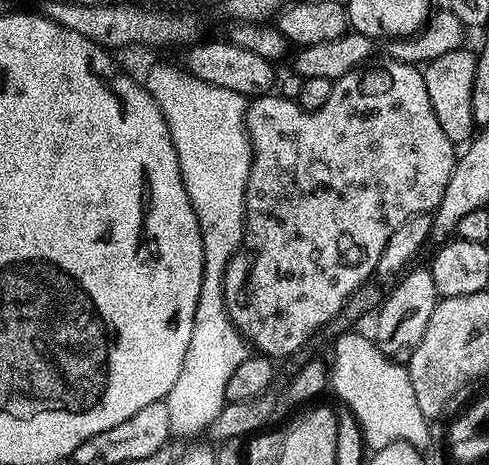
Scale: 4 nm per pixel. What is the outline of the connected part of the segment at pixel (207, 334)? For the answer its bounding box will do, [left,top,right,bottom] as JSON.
[146,64,252,437]

